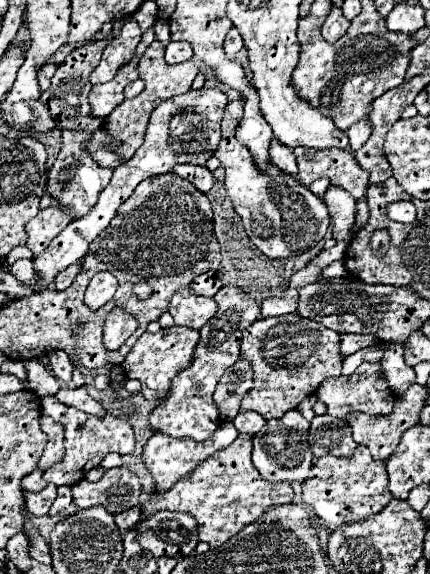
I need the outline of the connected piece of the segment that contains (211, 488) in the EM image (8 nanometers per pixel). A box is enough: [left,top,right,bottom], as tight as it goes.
[141,434,295,548]

